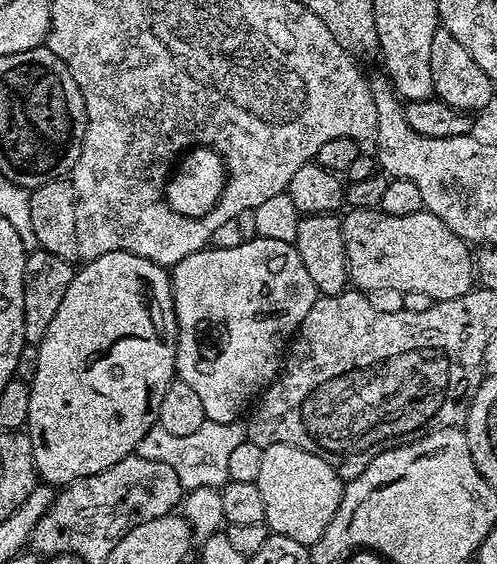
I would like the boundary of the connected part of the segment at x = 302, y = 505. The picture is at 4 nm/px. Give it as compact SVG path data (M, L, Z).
M290 444L264 447L255 484L258 492L262 492L262 504L266 504L264 522L269 531L290 536L290 540L298 540L309 548L316 543L318 536L322 536L322 532L326 532L326 524L334 520L334 512L338 512L345 487L336 469L326 464L319 454Z

